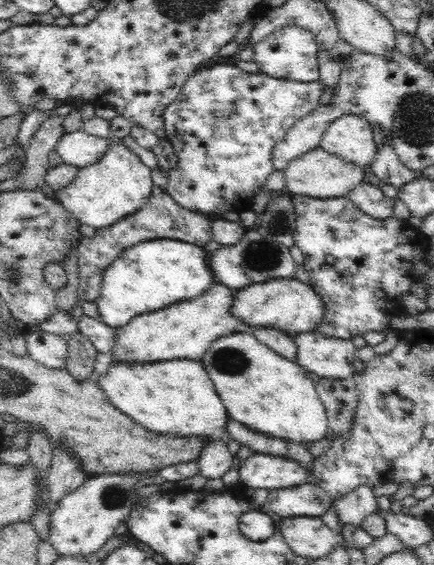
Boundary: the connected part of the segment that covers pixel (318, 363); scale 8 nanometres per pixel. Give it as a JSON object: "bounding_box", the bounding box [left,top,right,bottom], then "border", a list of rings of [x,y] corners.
{"bounding_box":[293,329,356,379],"border":[[[317,329],[310,332],[302,332],[293,336],[296,345],[296,362],[306,371],[321,376],[321,378],[345,379],[350,378],[355,372],[354,364],[356,346],[351,340],[332,338],[328,334],[322,334]]]}

